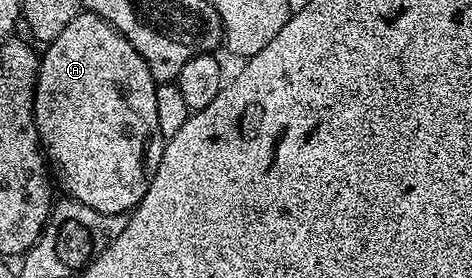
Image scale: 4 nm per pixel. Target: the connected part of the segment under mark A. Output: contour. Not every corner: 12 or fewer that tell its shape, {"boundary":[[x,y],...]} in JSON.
{"boundary":[[75,19],[37,128],[70,198],[125,209],[161,158],[154,85]]}

